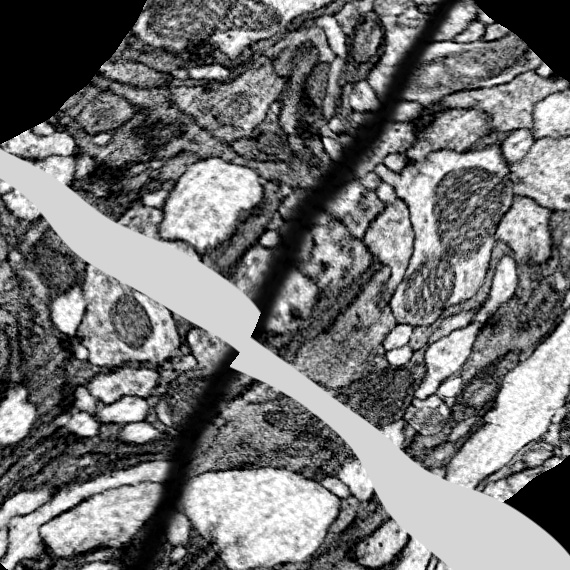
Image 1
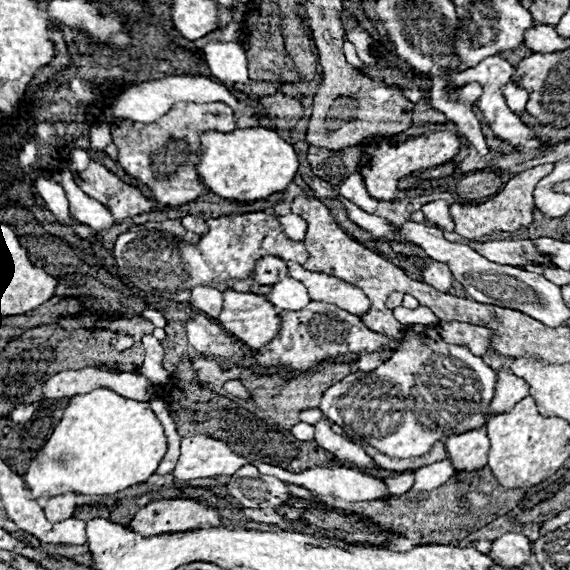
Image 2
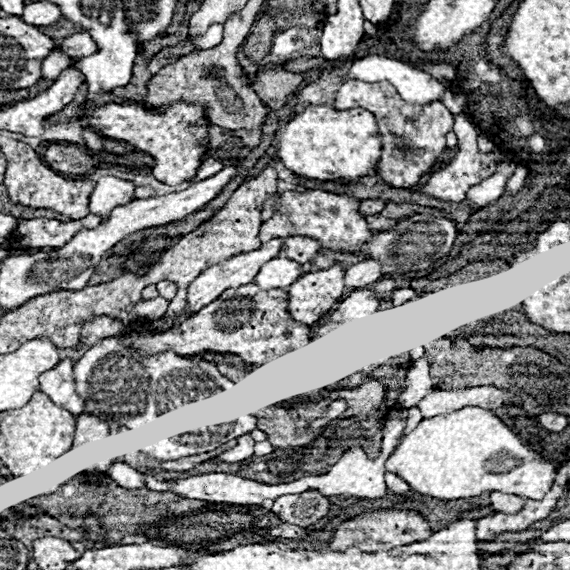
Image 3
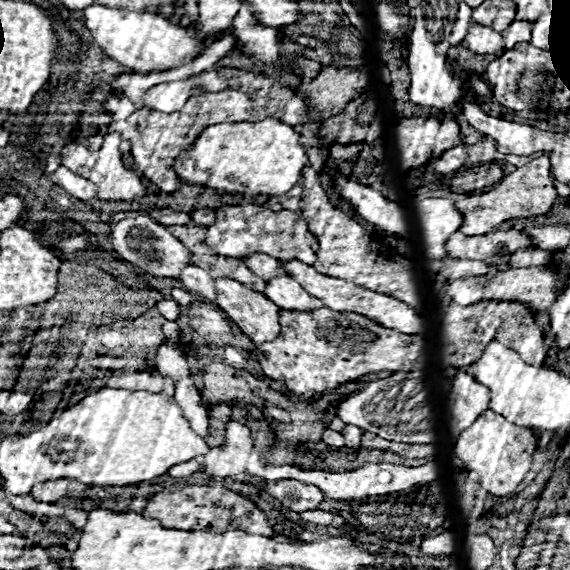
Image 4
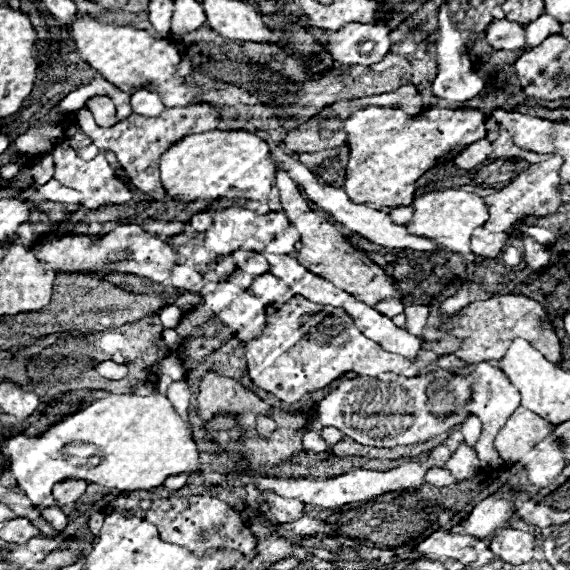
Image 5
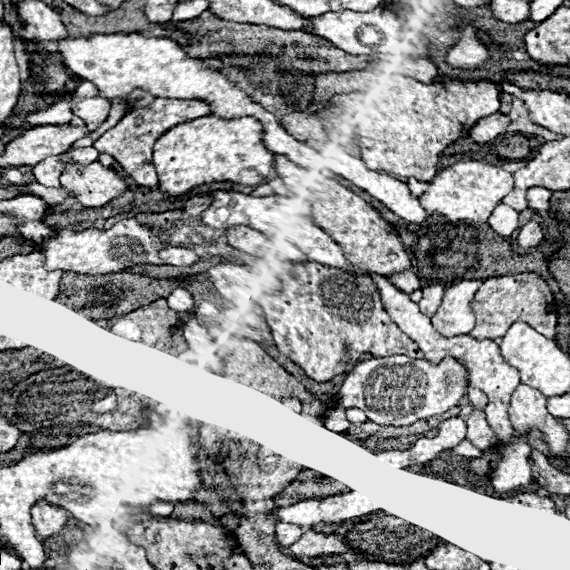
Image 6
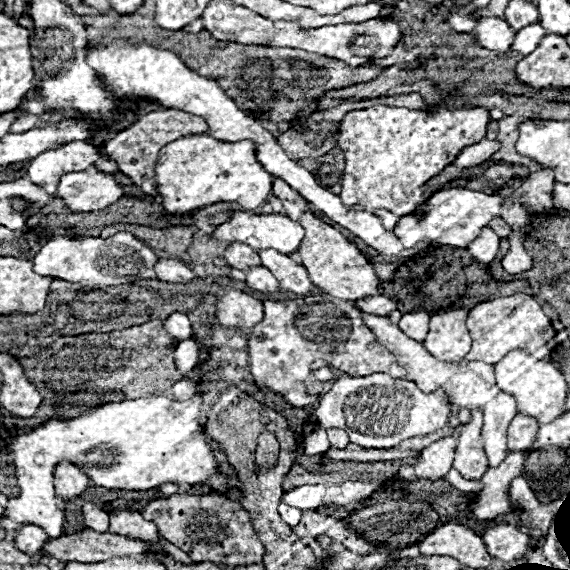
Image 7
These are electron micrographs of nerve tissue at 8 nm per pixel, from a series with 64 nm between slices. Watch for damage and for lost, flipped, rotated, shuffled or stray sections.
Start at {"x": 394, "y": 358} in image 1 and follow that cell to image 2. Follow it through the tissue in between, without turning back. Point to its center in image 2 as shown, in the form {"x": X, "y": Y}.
{"x": 305, "y": 432}

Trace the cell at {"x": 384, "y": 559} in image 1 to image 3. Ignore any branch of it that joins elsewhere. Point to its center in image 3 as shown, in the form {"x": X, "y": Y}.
{"x": 383, "y": 530}

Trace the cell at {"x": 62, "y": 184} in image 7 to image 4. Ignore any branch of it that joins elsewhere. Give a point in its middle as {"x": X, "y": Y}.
{"x": 115, "y": 183}

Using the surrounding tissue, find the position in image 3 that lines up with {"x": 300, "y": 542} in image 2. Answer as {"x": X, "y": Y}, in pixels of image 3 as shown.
{"x": 262, "y": 549}

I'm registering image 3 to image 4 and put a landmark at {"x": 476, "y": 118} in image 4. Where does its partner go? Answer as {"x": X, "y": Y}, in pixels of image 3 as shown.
{"x": 62, "y": 95}

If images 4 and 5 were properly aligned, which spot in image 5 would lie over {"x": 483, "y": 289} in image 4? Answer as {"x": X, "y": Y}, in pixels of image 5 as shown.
{"x": 503, "y": 286}

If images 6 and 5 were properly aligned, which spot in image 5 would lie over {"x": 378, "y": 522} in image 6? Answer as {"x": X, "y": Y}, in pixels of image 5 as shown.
{"x": 373, "y": 509}

